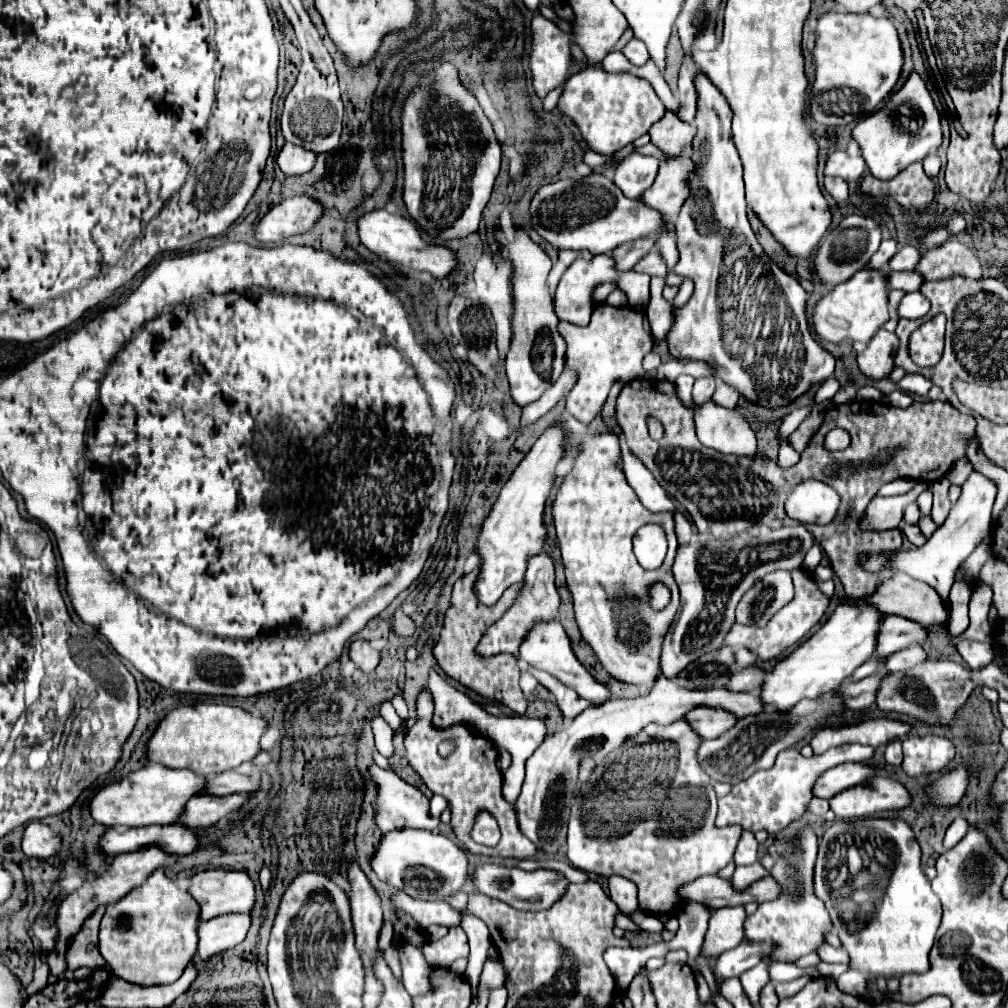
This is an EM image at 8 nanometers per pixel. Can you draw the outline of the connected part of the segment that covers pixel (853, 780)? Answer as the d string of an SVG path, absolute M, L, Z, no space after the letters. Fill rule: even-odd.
M844 762L844 764L838 764L838 766L826 770L824 774L820 774L814 782L812 792L816 798L830 800L838 792L842 792L850 786L856 786L856 784L864 784L870 780L870 776L876 776L876 774L880 774L880 772L866 764Z

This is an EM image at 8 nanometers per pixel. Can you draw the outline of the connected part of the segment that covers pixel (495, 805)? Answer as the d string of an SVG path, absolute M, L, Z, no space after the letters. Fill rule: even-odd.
M424 690L418 696L417 712L422 716L406 734L404 738L404 748L406 748L406 758L410 762L410 766L418 772L418 776L426 782L426 786L434 792L440 794L448 800L450 804L450 826L456 834L456 838L462 842L464 850L470 854L488 854L488 856L502 856L502 858L530 858L536 854L536 846L520 832L518 828L518 820L516 820L516 808L514 804L506 802L506 798L502 796L502 774L496 768L496 748L492 742L488 742L482 736L474 736L466 724L454 724L450 728L444 730L436 730L432 726L432 716L434 711L434 702L430 692ZM444 740L452 740L454 742L454 750L450 756L440 756L438 754L438 746ZM478 808L486 808L494 814L494 818L498 820L502 838L494 848L476 844L470 840L468 832L472 828L474 822L474 814Z

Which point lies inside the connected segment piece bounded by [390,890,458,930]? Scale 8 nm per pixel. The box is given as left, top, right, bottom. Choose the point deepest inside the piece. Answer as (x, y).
(423, 913)

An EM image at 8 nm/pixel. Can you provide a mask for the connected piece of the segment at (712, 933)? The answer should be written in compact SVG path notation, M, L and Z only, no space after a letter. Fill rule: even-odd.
M742 906L718 908L712 912L702 950L700 950L698 958L690 964L696 974L702 974L708 980L708 984L712 978L708 958L712 958L712 956L718 958L722 952L738 946L744 940L744 928L742 928L744 918L746 918L746 914L744 914Z

